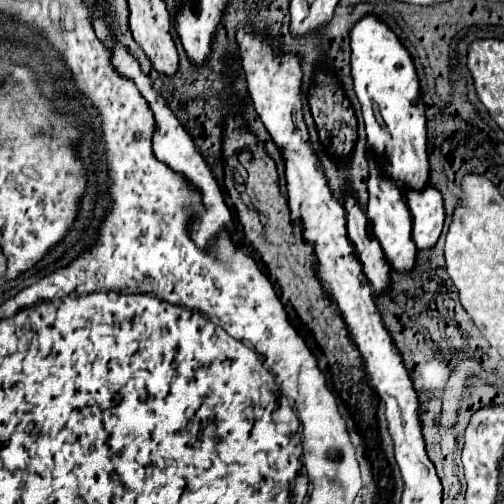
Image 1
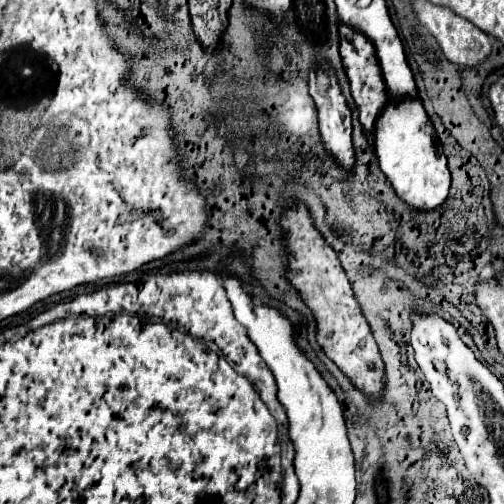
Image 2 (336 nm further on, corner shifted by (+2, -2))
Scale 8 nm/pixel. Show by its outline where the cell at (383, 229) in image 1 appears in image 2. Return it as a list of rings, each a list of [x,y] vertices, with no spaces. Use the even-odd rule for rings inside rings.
[[[339,23],[339,53],[343,57],[343,65],[351,83],[351,95],[359,109],[361,125],[365,129],[365,135],[369,137],[369,143],[373,143],[373,123],[381,111],[381,105],[387,103],[387,91],[381,79],[381,67],[377,67],[377,55],[373,51],[373,43],[369,43],[369,39],[361,35],[361,31]]]

